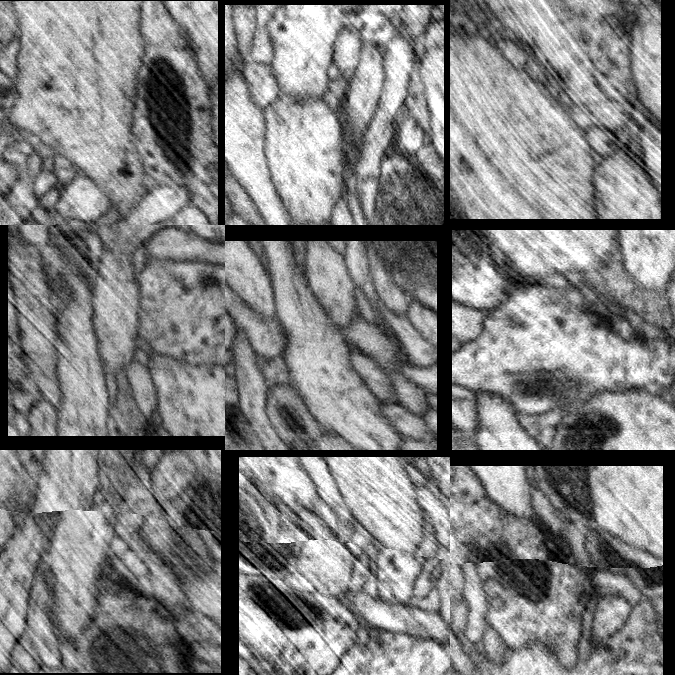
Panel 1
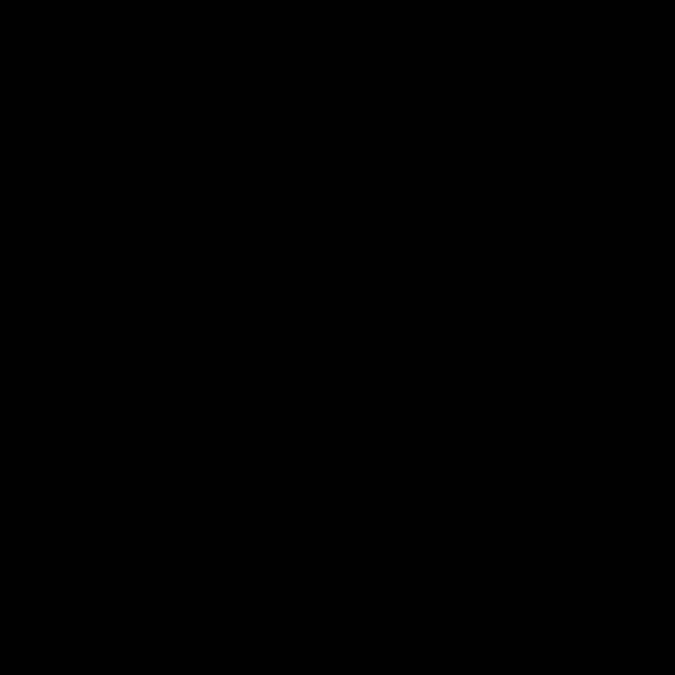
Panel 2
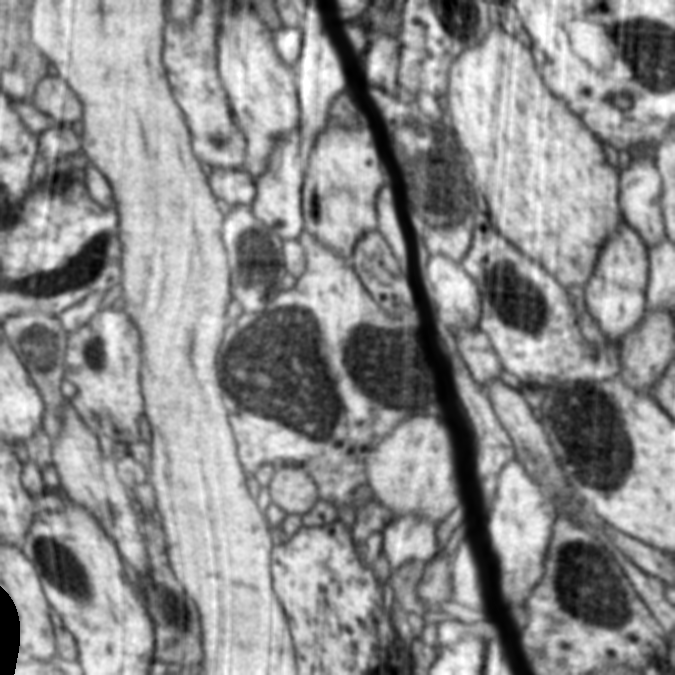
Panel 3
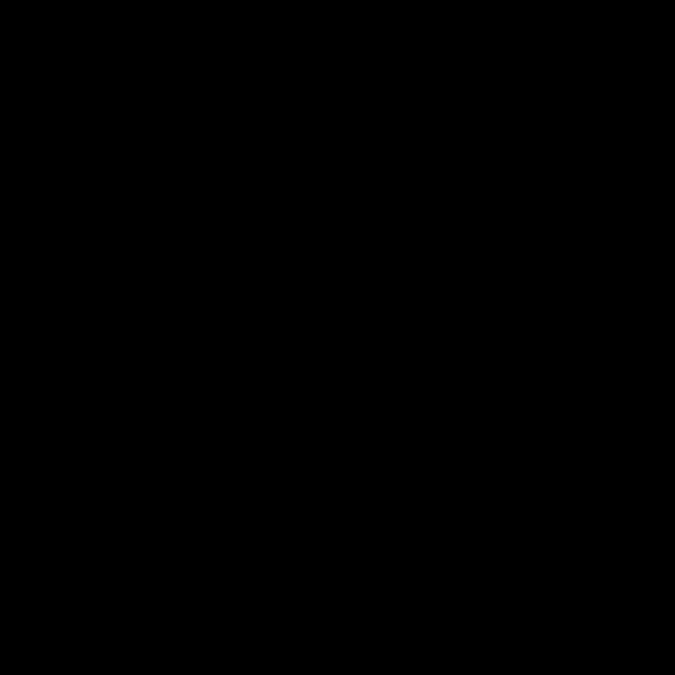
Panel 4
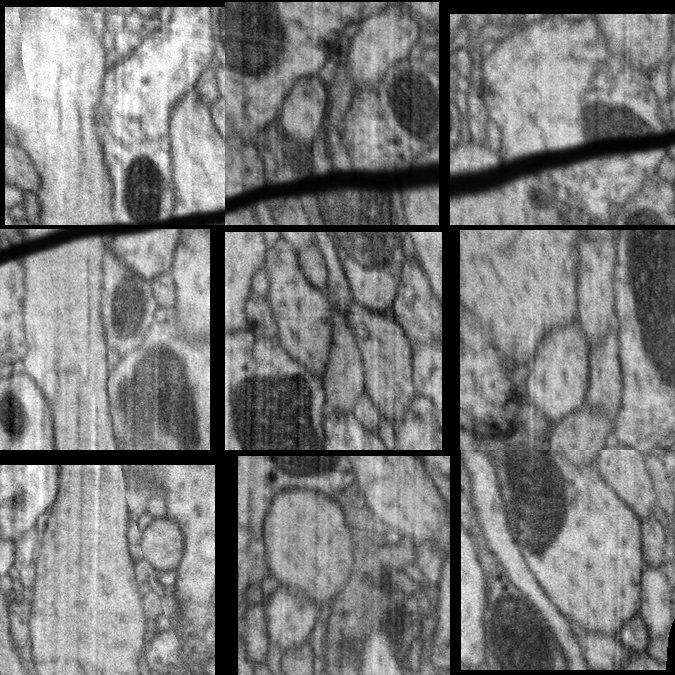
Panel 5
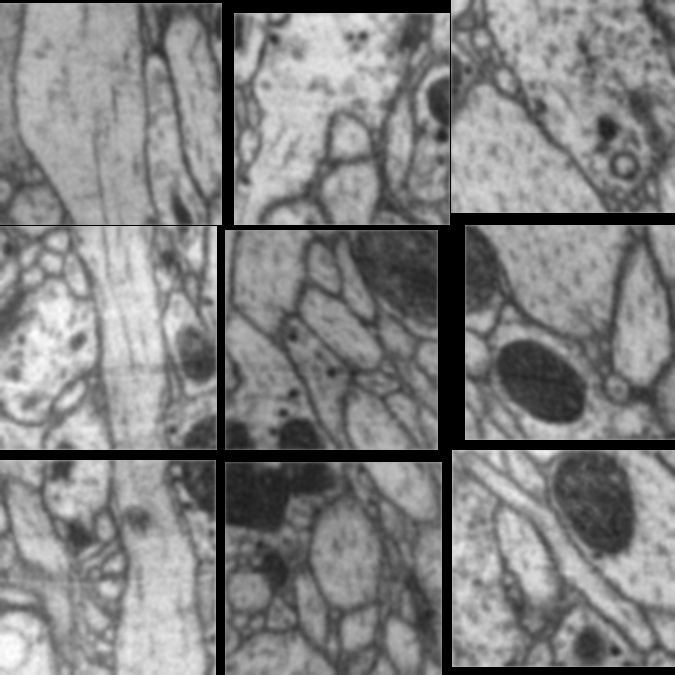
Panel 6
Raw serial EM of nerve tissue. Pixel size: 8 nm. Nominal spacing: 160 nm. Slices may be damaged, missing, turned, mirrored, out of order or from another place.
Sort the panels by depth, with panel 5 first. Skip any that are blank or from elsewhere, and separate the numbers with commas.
5, 3, 6, 1

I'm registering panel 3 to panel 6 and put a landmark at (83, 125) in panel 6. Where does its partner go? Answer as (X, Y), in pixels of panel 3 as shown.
(100, 30)

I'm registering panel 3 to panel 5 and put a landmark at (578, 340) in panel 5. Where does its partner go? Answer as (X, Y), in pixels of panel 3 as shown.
(630, 284)

